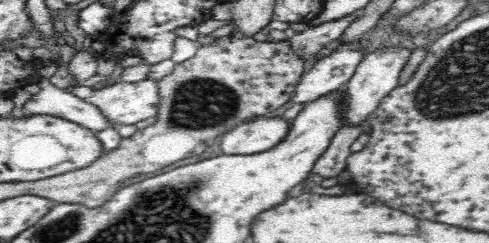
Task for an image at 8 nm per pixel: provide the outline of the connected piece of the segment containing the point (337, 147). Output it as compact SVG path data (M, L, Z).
M362 125L360 127L341 127L336 132L324 153L318 157L312 166L312 175L322 175L324 178L332 178L339 175L347 167L347 159L352 155L350 146L364 133Z

